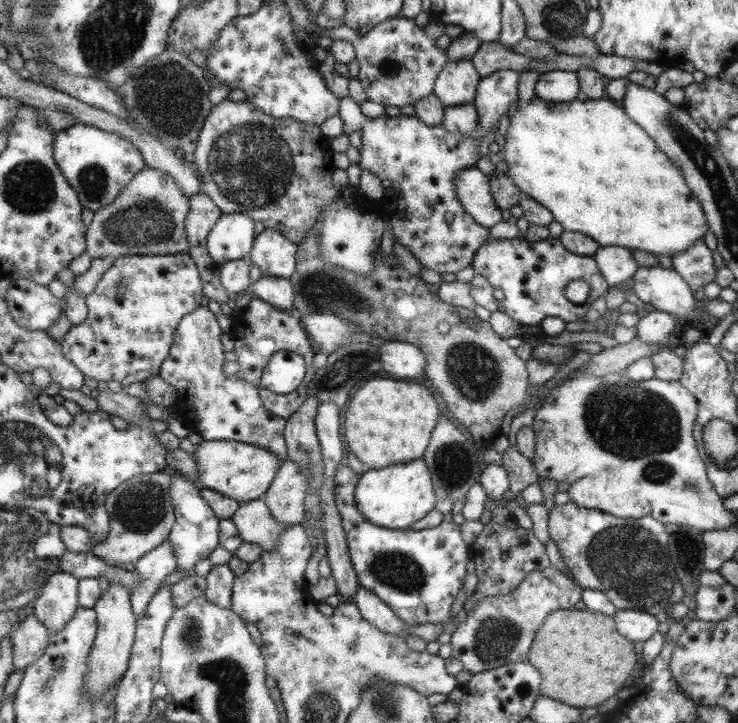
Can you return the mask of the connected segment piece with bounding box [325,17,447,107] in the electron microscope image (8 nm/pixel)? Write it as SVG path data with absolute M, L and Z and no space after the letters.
M400 17L381 22L363 36L346 27L325 30L325 36L333 40L350 42L354 49L354 59L359 64L356 79L367 101L383 107L411 105L427 94L433 94L433 84L439 70L447 63L445 50L435 46L435 40L425 36L423 28L418 28L411 20Z

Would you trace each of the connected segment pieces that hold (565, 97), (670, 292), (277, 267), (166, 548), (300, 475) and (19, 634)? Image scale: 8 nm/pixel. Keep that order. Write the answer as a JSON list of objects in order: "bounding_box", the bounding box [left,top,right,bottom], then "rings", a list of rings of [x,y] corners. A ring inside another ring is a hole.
[{"bounding_box":[534,70,580,102],"rings":[[[553,70],[539,75],[534,87],[535,97],[545,102],[572,102],[580,90],[575,72]]]},{"bounding_box":[632,265,695,316],"rings":[[[659,265],[639,267],[632,274],[635,296],[653,309],[671,316],[693,316],[695,299],[688,283],[671,269]]]},{"bounding_box":[247,228,297,279],"rings":[[[264,228],[256,235],[247,259],[265,276],[288,279],[296,268],[296,247],[297,244],[280,231]]]},{"bounding_box":[132,540,175,616],"rings":[[[165,540],[159,547],[145,553],[134,563],[135,582],[132,588],[132,612],[140,616],[147,608],[149,599],[161,587],[167,576],[175,572],[175,557],[169,541]]]},{"bounding_box":[262,458,306,527],"rings":[[[289,458],[280,463],[262,500],[281,527],[301,524],[305,487],[306,466],[295,464]]]},{"bounding_box":[12,614,51,668],"rings":[[[32,614],[15,628],[12,636],[16,668],[27,668],[46,654],[51,635],[47,626]]]}]

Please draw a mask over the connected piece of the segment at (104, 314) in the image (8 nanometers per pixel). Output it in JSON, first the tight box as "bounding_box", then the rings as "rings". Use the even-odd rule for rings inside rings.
{"bounding_box":[62,253,201,385],"rings":[[[177,253],[174,255],[133,255],[126,257],[117,257],[112,264],[103,272],[101,278],[95,284],[94,290],[85,297],[85,305],[87,308],[87,316],[81,324],[77,326],[71,326],[70,331],[65,335],[65,340],[62,342],[65,356],[73,362],[80,370],[85,378],[94,379],[96,381],[103,380],[103,382],[109,382],[109,380],[117,380],[121,385],[132,385],[133,383],[141,383],[147,377],[157,375],[160,370],[160,366],[168,356],[168,350],[172,346],[172,337],[175,334],[177,325],[181,318],[186,314],[193,313],[201,304],[201,280],[199,280],[200,274],[197,274],[195,263],[192,261],[192,257],[185,253]]]}

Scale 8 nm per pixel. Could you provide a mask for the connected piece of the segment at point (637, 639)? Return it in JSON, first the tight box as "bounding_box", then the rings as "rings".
{"bounding_box":[612,610,658,645],"rings":[[[617,610],[612,617],[617,630],[634,644],[641,645],[652,638],[657,630],[658,620],[652,615],[635,610]]]}

